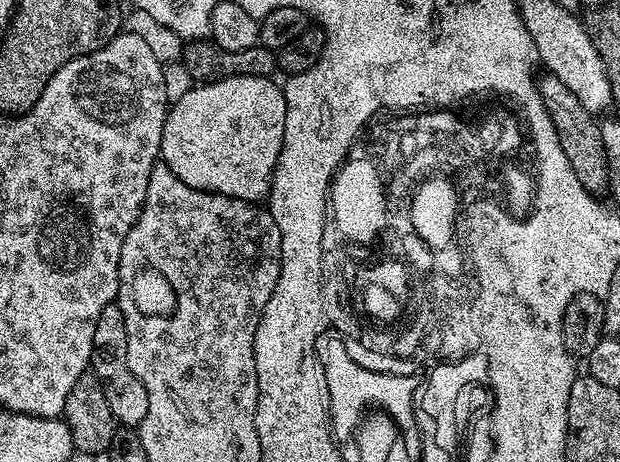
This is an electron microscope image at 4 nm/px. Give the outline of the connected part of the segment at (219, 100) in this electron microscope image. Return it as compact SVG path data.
M234 75L233 77L218 79L212 83L200 83L193 86L191 91L181 97L179 101L170 104L165 129L161 137L161 149L159 150L161 162L181 181L185 181L185 185L189 185L193 189L212 191L214 195L233 197L246 203L258 204L260 201L266 200L271 189L271 178L281 153L283 138L285 137L285 109L287 108L287 102L283 96L282 86L278 82L275 84L275 81L274 78L265 75Z

